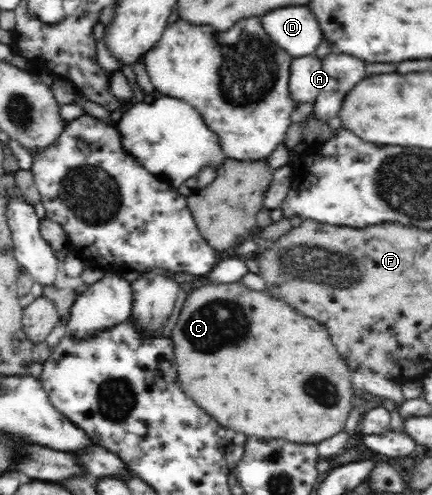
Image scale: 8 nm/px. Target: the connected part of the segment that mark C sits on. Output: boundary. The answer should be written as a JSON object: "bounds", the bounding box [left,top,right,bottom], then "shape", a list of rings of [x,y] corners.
{"bounds":[170,282,352,445],"shape":[[[238,282],[203,285],[189,293],[170,339],[175,345],[177,380],[182,390],[223,427],[259,439],[287,439],[315,445],[343,431],[352,407],[352,371],[336,350],[329,328],[301,315],[262,291],[249,291]]]}

